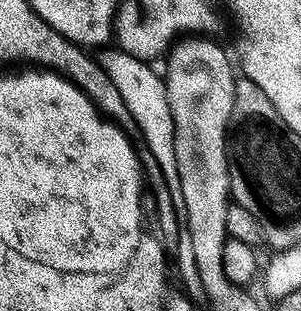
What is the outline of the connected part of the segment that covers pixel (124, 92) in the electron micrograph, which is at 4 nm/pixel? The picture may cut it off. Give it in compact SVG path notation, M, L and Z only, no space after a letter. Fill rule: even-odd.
M114 51L101 57L103 70L117 83L117 91L121 91L121 99L125 99L125 107L133 115L137 123L139 133L147 141L147 146L151 152L152 162L163 172L162 180L168 190L178 190L178 175L174 165L174 123L170 117L169 103L166 102L166 87L164 78L151 70L152 66L146 61L138 61L135 57L122 51Z

